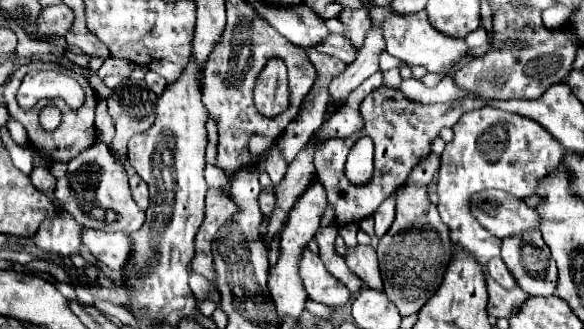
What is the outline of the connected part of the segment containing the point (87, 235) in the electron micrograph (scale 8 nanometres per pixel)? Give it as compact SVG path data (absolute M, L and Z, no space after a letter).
M86 229L82 233L82 243L100 263L108 265L116 275L124 275L124 267L128 265L128 255L132 253L130 235Z

